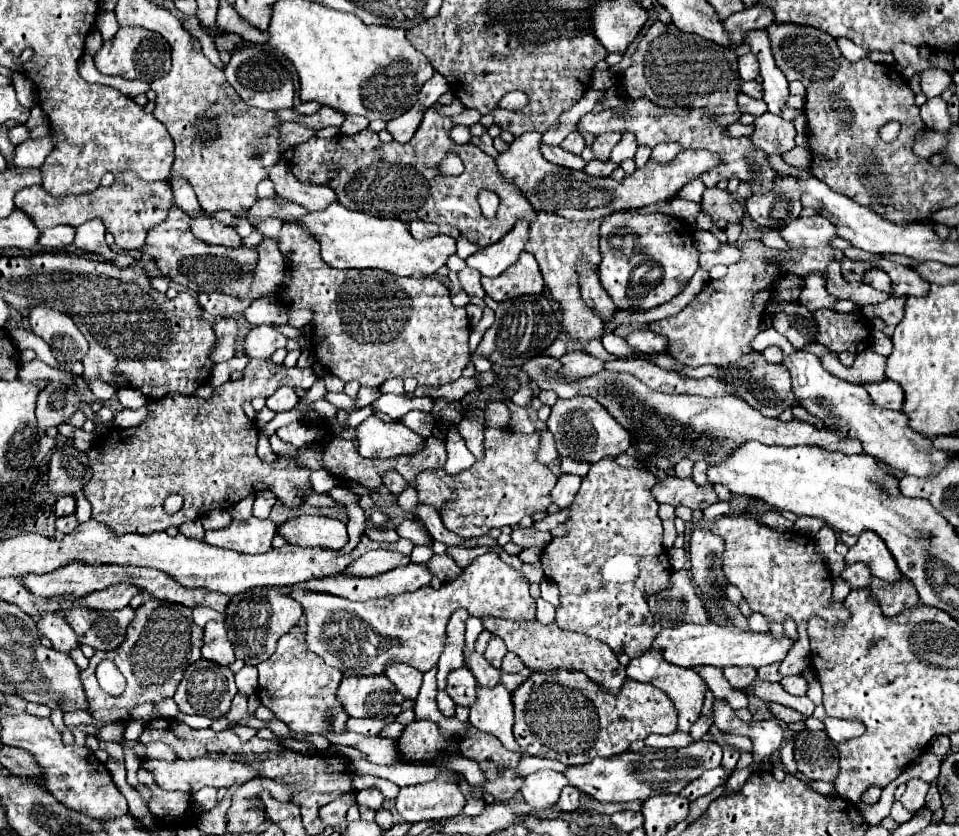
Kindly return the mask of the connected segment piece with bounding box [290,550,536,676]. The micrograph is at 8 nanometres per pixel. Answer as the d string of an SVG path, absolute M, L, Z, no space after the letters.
M490 550L464 568L464 574L452 582L444 582L438 590L424 586L416 592L352 602L334 594L290 586L290 596L296 598L306 612L308 650L318 654L328 666L338 668L344 676L382 674L390 660L404 662L420 672L428 672L444 652L446 624L450 614L458 608L464 608L469 615L477 618L494 616L510 620L534 620L536 600L528 594L530 582L524 578L524 574L518 576L518 572L520 570L504 564L500 556Z

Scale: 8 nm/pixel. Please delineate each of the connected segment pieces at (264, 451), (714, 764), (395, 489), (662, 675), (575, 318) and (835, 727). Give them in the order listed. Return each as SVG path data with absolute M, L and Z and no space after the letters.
M259 433L257 455L259 455L261 460L267 463L274 462L277 458L276 454L270 448L269 437L262 433Z
M692 742L686 748L642 748L640 752L624 752L614 758L594 758L584 766L568 766L564 776L578 782L578 788L600 802L646 800L650 794L678 794L686 784L696 780L704 770L718 768L722 748L716 742Z
M388 470L384 476L382 476L382 484L394 494L398 496L402 492L402 488L406 486L406 480L396 472L396 470Z
M650 648L648 652L642 652L638 658L630 660L630 664L626 666L626 674L628 674L628 678L632 678L636 682L650 682L656 688L664 690L670 696L670 700L676 704L676 708L678 708L678 730L680 732L690 732L692 724L700 716L702 702L704 702L704 690L706 690L704 680L694 670L676 668L676 666L668 664L666 660L662 660L662 656L652 652L652 648Z
M536 212L536 220L530 224L530 240L526 244L526 250L534 254L534 258L540 264L540 272L544 276L544 282L552 294L554 300L562 304L562 326L568 334L568 338L588 342L592 338L602 336L604 322L592 308L588 308L580 296L578 286L578 274L576 274L576 262L578 258L586 258L594 268L600 264L600 252L598 252L598 228L602 220L566 220L562 216L556 216L554 212Z
M824 718L824 726L826 726L828 736L830 736L836 744L840 744L840 742L844 742L844 740L850 740L850 738L856 738L856 736L864 734L864 724L854 722L854 720Z

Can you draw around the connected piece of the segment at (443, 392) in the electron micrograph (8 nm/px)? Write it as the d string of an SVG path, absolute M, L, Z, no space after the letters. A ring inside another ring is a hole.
M458 378L458 380L452 380L448 384L442 384L438 388L424 388L424 386L418 386L412 394L414 396L428 396L432 400L460 400L464 394L476 390L474 386L474 380L472 378Z

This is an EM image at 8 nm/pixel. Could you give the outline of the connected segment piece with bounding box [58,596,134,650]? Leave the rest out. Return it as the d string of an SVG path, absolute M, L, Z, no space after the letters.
M62 596L60 616L68 620L76 632L80 644L88 644L94 650L114 650L126 638L126 628L134 618L134 608L126 606L116 612L96 612L90 608L80 608L80 598Z

